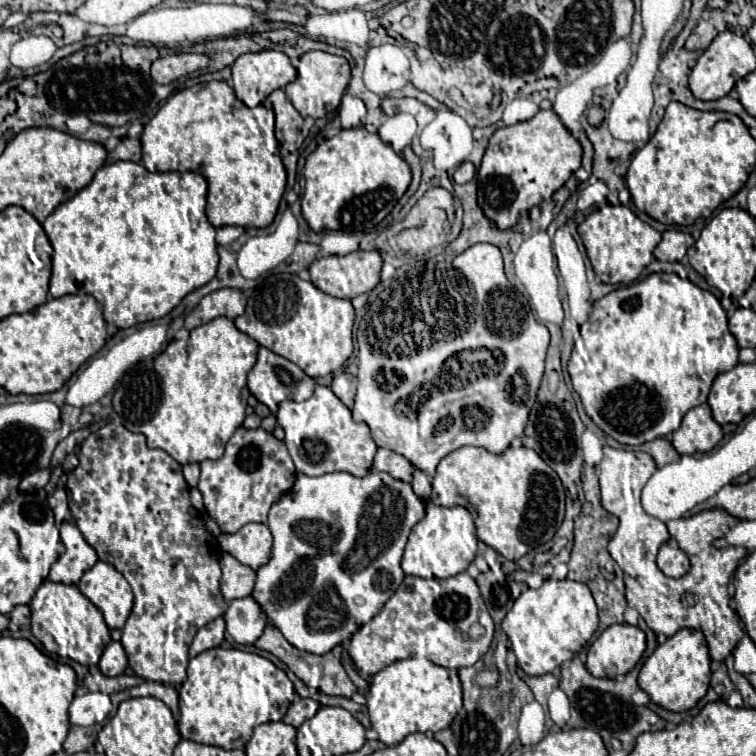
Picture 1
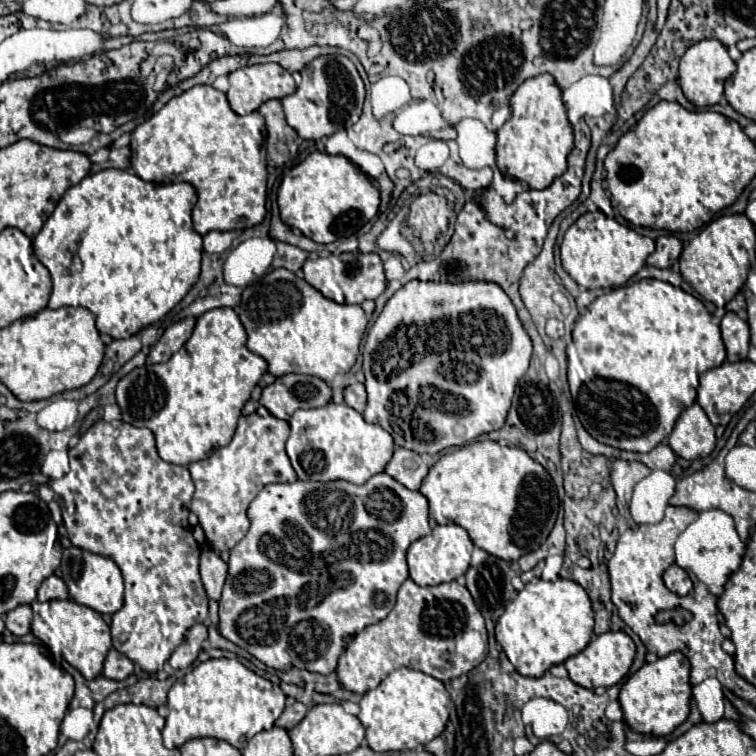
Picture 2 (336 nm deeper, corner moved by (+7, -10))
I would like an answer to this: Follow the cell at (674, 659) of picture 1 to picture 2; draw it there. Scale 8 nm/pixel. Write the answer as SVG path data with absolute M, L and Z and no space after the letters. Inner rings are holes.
M674 651L666 657L660 657L656 663L646 663L640 667L620 689L620 705L624 711L624 721L636 731L654 737L670 735L680 723L686 721L690 713L690 661Z

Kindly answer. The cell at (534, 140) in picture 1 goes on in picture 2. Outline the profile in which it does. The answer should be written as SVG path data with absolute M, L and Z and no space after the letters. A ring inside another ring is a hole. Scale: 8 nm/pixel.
M550 75L528 79L514 91L512 119L506 121L496 135L496 167L504 177L518 179L530 189L546 189L566 171L566 155L570 155L570 147L574 147L574 135L560 89Z

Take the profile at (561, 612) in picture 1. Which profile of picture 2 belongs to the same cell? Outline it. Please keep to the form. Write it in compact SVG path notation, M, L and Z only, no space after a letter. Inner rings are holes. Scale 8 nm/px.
M530 581L516 599L508 603L506 611L496 623L496 641L504 649L510 663L524 677L542 677L552 665L564 663L568 657L580 653L592 637L594 613L586 591L570 581Z

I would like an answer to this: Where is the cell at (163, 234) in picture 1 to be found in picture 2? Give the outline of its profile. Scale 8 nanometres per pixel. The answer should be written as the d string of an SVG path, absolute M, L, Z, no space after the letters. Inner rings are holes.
M104 169L100 173L88 175L86 179L82 179L78 185L70 187L66 191L66 195L58 201L54 213L48 217L48 221L44 223L44 227L40 229L40 233L34 237L34 253L40 259L40 263L50 271L52 275L52 295L50 295L50 309L58 309L62 305L70 305L70 307L86 307L94 313L96 317L96 327L100 333L110 335L112 339L126 339L132 337L134 333L138 333L140 329L160 321L174 305L178 305L184 295L190 291L190 287L198 281L200 277L200 259L202 259L202 237L194 231L192 227L192 207L196 205L196 189L190 183L170 183L170 185L158 185L158 183L146 183L142 181L138 175L128 173L128 171L120 171L120 169Z

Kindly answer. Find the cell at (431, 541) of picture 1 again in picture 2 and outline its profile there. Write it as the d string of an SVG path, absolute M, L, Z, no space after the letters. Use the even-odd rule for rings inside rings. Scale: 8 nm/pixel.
M436 525L430 535L414 541L408 547L406 559L410 567L410 579L418 585L440 585L446 581L454 581L462 577L470 567L470 555L472 555L474 543L470 541L468 533L460 525Z

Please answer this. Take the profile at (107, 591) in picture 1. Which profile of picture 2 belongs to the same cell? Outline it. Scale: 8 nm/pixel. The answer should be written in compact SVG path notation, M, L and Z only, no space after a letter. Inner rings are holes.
M68 547L62 553L62 579L68 585L70 597L80 603L86 605L102 615L114 615L116 611L122 609L124 603L124 583L122 583L122 573L118 569L118 565L112 559L100 557L96 553L78 549L78 547Z

